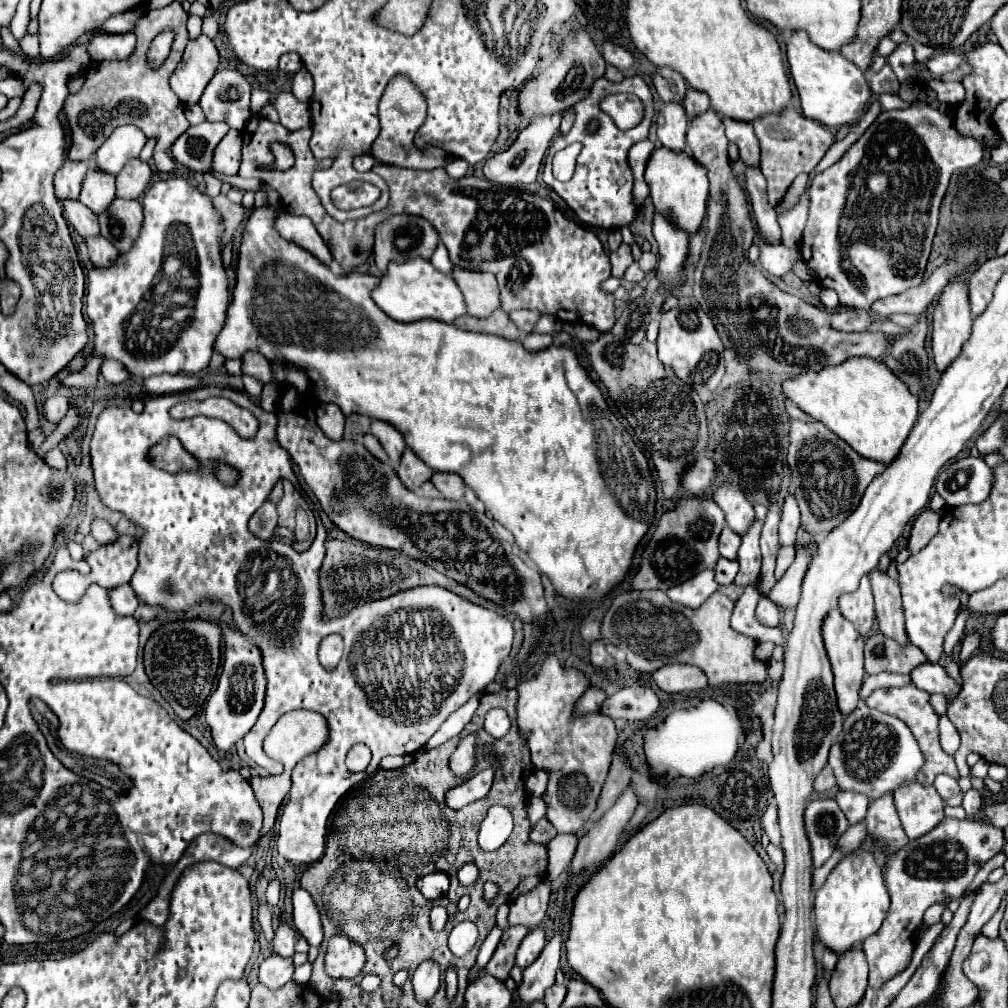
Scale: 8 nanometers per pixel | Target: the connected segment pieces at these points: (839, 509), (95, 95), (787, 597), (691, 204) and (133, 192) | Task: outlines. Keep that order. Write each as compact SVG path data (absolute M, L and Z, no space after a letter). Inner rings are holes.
M791 421L791 445L789 445L789 467L795 487L795 497L801 509L801 525L813 535L827 535L841 521L845 521L859 505L867 485L883 473L887 465L861 457L843 439L829 431L823 423Z
M173 1L171 5L163 9L149 9L147 15L139 19L133 31L137 35L137 47L133 55L123 61L95 63L87 71L87 81L83 89L75 95L69 95L65 101L65 113L71 125L71 137L73 137L73 145L69 149L71 161L87 161L91 155L95 155L99 145L113 133L115 127L135 125L145 133L147 139L157 141L155 151L153 151L155 167L163 173L171 173L175 169L169 149L171 149L171 143L189 127L189 121L185 117L185 105L179 101L179 97L169 87L169 75L181 61L185 45L189 41L185 23L187 23L187 13L177 1ZM169 27L175 29L177 33L171 55L159 69L151 69L147 65L147 49L153 37Z
M799 547L795 563L779 579L779 583L773 587L773 591L769 593L769 597L773 601L781 603L783 607L795 609L797 601L799 601L799 595L801 595L801 581L803 581L803 575L805 575L807 567L809 567L809 561L811 561L811 551Z
M663 147L655 149L645 169L645 181L651 187L651 197L657 213L665 219L671 219L671 225L675 229L685 231L689 237L691 233L697 233L701 229L707 209L709 181L705 167L695 163L689 153L671 153L671 149Z
M141 159L129 161L117 175L117 197L121 199L141 199L145 189L151 185L153 171Z

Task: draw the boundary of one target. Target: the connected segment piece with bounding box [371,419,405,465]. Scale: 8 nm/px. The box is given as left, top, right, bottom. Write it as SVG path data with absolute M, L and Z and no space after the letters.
M377 419L371 421L371 433L379 439L379 443L387 451L391 463L397 465L401 461L403 451L405 451L405 439L403 439L403 435L393 425L389 425L385 421L377 421Z

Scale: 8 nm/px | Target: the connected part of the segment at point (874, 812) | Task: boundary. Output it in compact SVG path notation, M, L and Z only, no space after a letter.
M881 797L879 801L871 801L865 821L867 821L867 831L879 843L887 845L887 855L897 851L909 841L907 835L903 833L903 827L899 825L893 797Z

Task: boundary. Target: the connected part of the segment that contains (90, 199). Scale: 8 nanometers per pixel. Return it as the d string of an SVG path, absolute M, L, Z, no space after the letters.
M95 157L89 159L89 171L83 181L83 191L79 201L93 213L105 213L105 209L115 201L115 177L95 169Z

